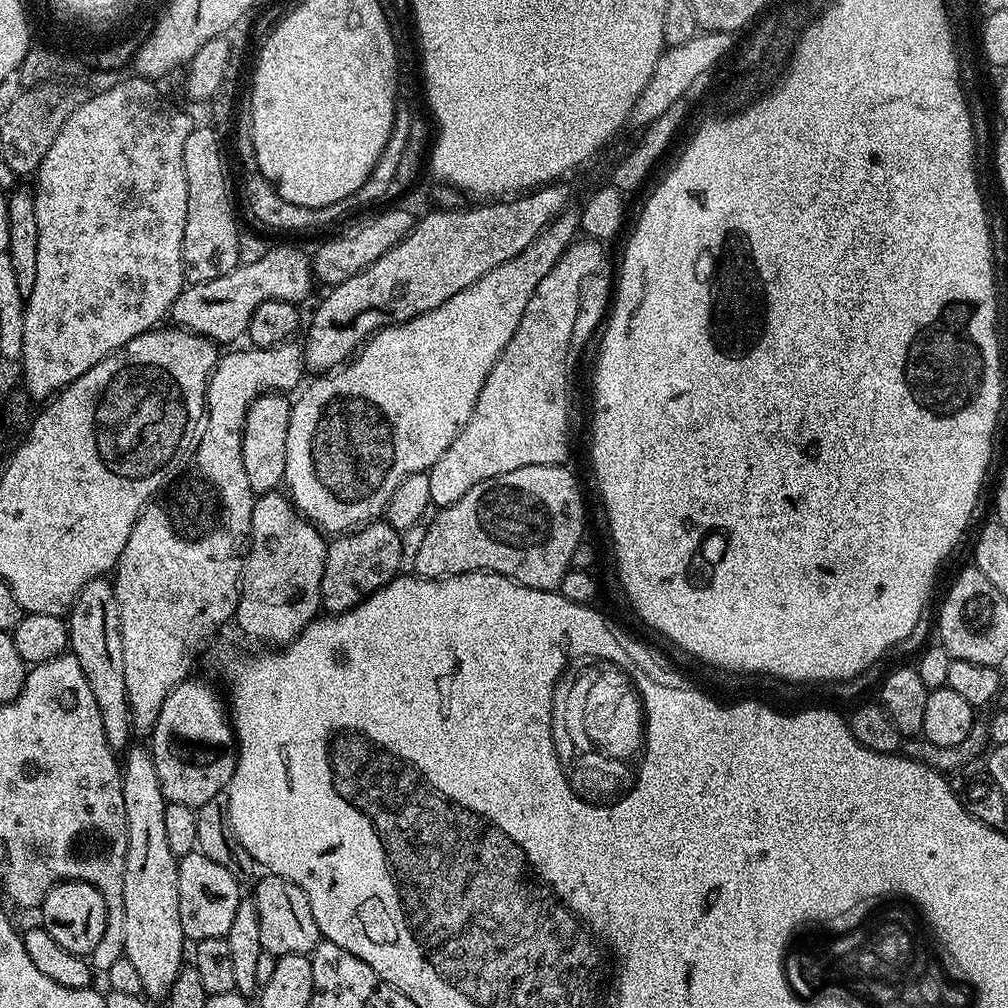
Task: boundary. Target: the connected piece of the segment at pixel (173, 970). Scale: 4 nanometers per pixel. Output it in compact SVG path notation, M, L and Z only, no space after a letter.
M129 747L122 756L122 802L126 806L126 822L128 823L128 845L126 846L126 874L124 875L124 901L126 902L126 946L124 954L138 970L142 978L144 992L149 997L167 997L174 986L174 978L178 978L180 969L185 967L184 931L182 918L178 918L178 857L170 850L166 842L164 821L166 810L165 798L158 782L158 770L154 770L152 753L147 747Z

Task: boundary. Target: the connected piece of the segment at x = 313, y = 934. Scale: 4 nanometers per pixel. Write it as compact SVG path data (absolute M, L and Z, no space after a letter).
M271 874L261 875L255 884L254 899L258 910L261 949L274 957L286 954L298 954L299 956L311 954L322 937L318 930L318 922L314 922L314 914L310 910L310 902L304 891L294 886L294 882Z

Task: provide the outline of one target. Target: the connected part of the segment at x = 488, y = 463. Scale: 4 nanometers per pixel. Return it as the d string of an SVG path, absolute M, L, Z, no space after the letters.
M591 238L573 240L571 246L562 254L562 258L558 258L558 262L554 262L554 270L550 270L550 274L546 274L546 278L542 278L542 282L538 282L538 290L534 290L530 302L526 302L526 314L522 314L522 322L518 322L518 330L514 330L514 338L510 338L510 342L494 362L486 382L478 394L478 402L474 406L472 416L458 434L458 438L454 438L454 442L450 442L446 454L442 454L442 458L438 458L438 462L434 462L434 466L427 471L430 478L430 498L437 509L458 502L458 498L462 498L462 494L466 494L466 490L478 486L478 482L486 482L486 478L498 478L498 474L510 474L510 470L522 470L522 466L563 465L567 461L564 459L568 456L568 356L570 357L572 352L574 318L578 318L579 295L582 294L582 286L585 285L588 278L605 267L604 248L605 245L601 241Z

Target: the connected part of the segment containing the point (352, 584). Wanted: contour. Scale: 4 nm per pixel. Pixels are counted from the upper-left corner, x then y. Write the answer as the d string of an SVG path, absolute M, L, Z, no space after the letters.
M383 519L374 520L355 532L337 535L328 545L326 566L322 570L320 602L323 611L328 614L349 612L370 593L376 592L401 575L401 562L400 533L395 532Z

